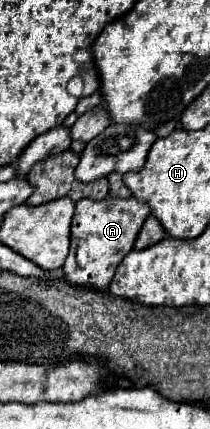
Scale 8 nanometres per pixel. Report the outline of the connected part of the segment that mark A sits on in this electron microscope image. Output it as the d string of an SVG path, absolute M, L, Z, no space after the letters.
M112 198L104 200L80 200L76 202L76 212L72 218L72 240L76 244L76 264L78 268L66 278L78 286L106 288L116 272L122 258L134 248L134 240L150 216L150 206L138 198Z

